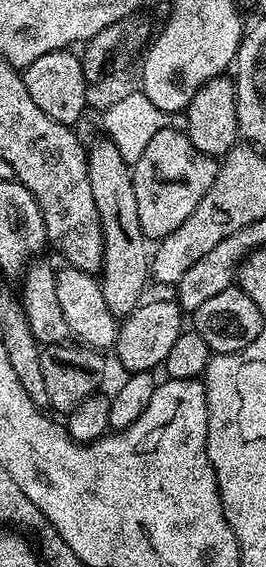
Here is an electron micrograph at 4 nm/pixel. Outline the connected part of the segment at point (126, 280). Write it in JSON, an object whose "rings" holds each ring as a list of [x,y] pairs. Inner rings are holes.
{"rings":[[[100,138],[93,148],[87,149],[87,154],[90,191],[94,194],[94,206],[98,206],[98,218],[102,222],[104,239],[104,266],[99,277],[100,289],[112,315],[123,318],[141,303],[145,295],[144,287],[150,284],[150,244],[142,230],[142,222],[138,222],[138,198],[134,198],[134,182],[129,161],[122,158],[122,154],[107,138]]]}

